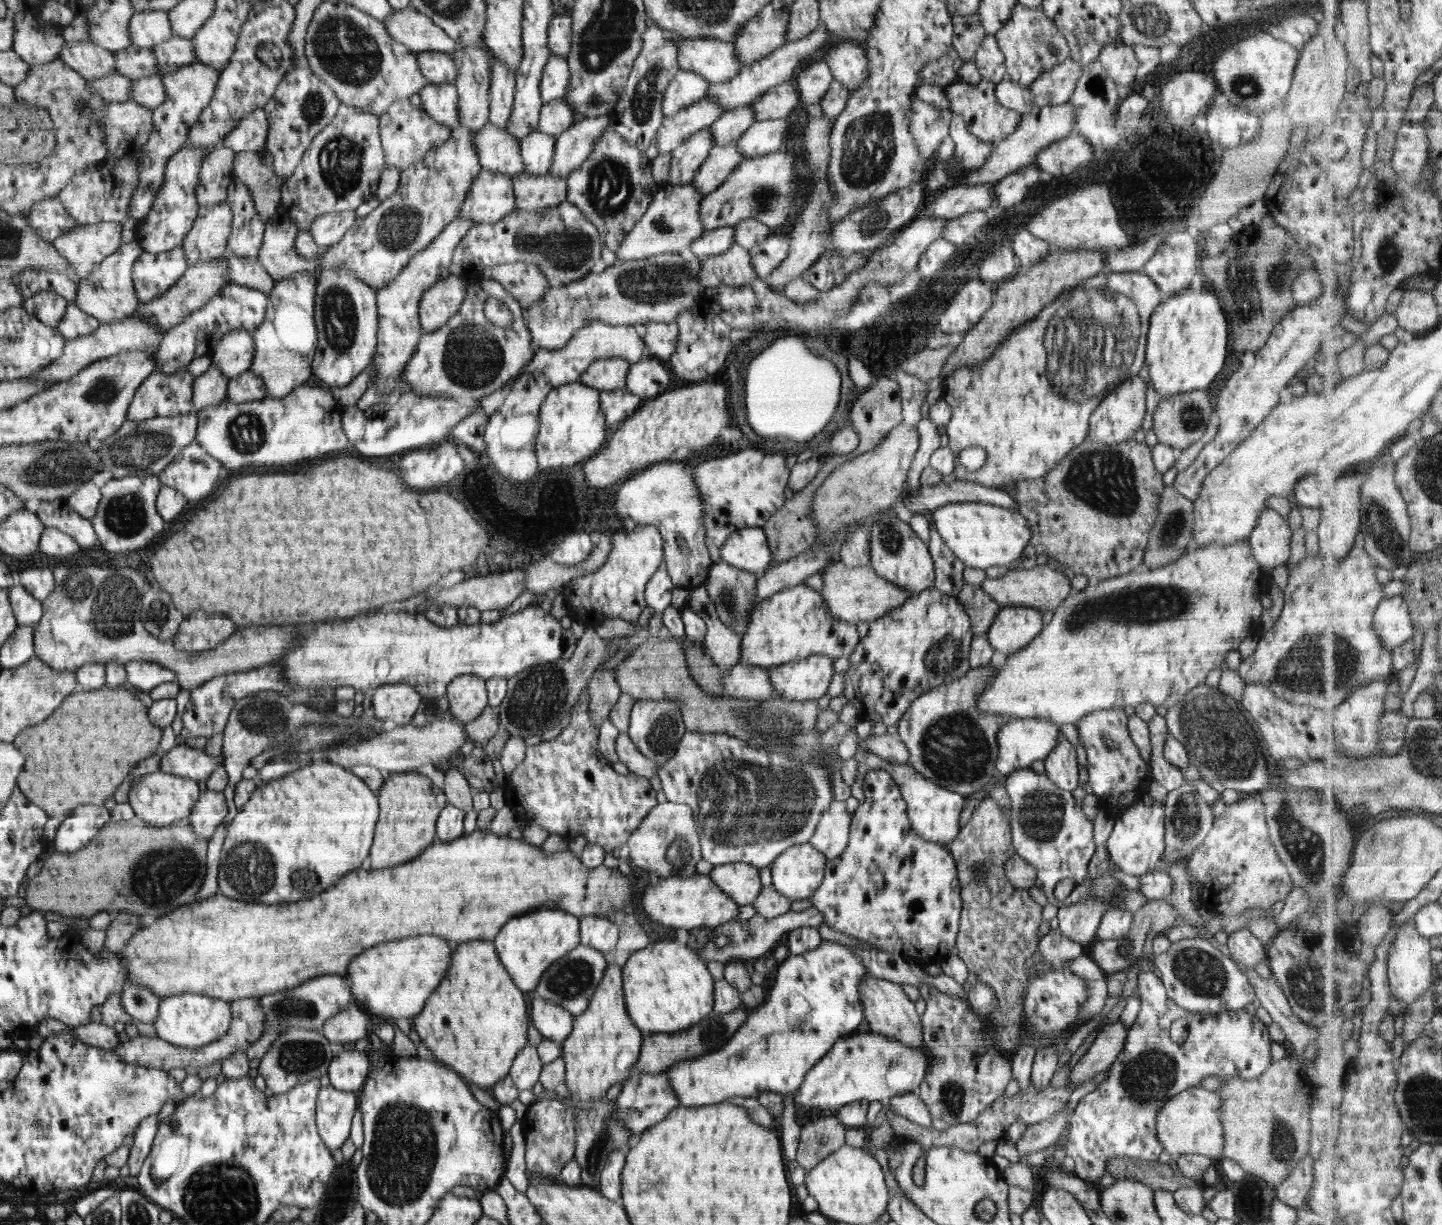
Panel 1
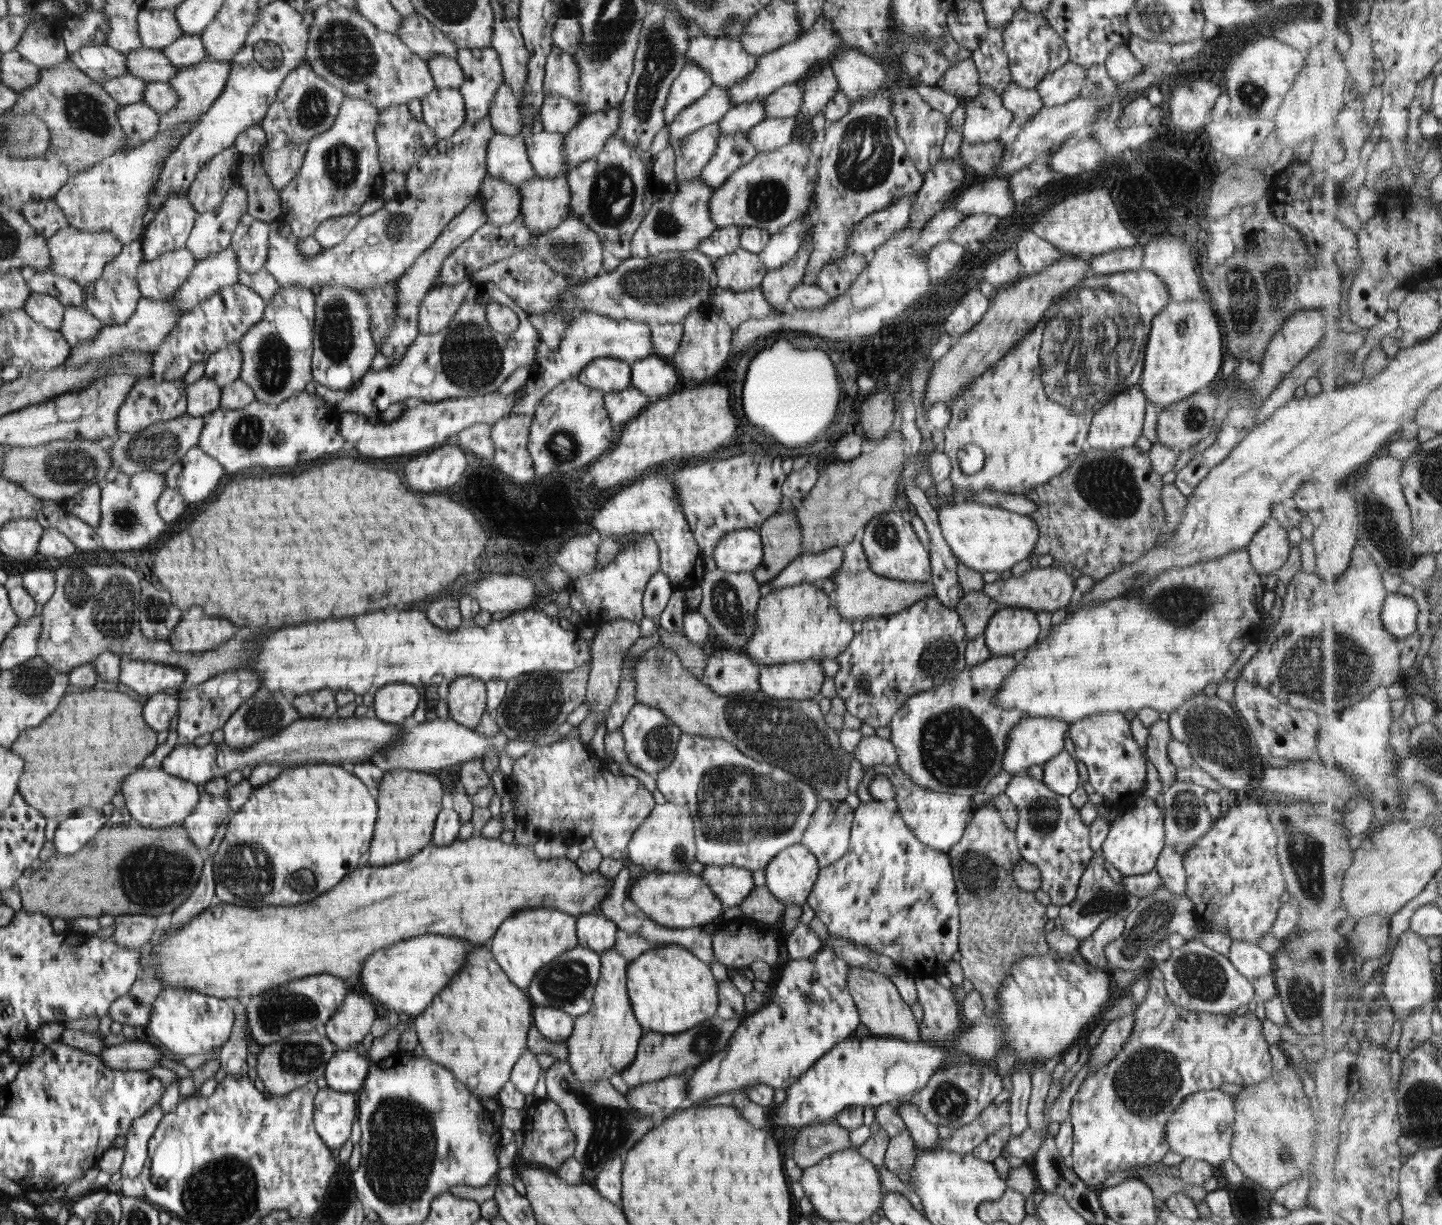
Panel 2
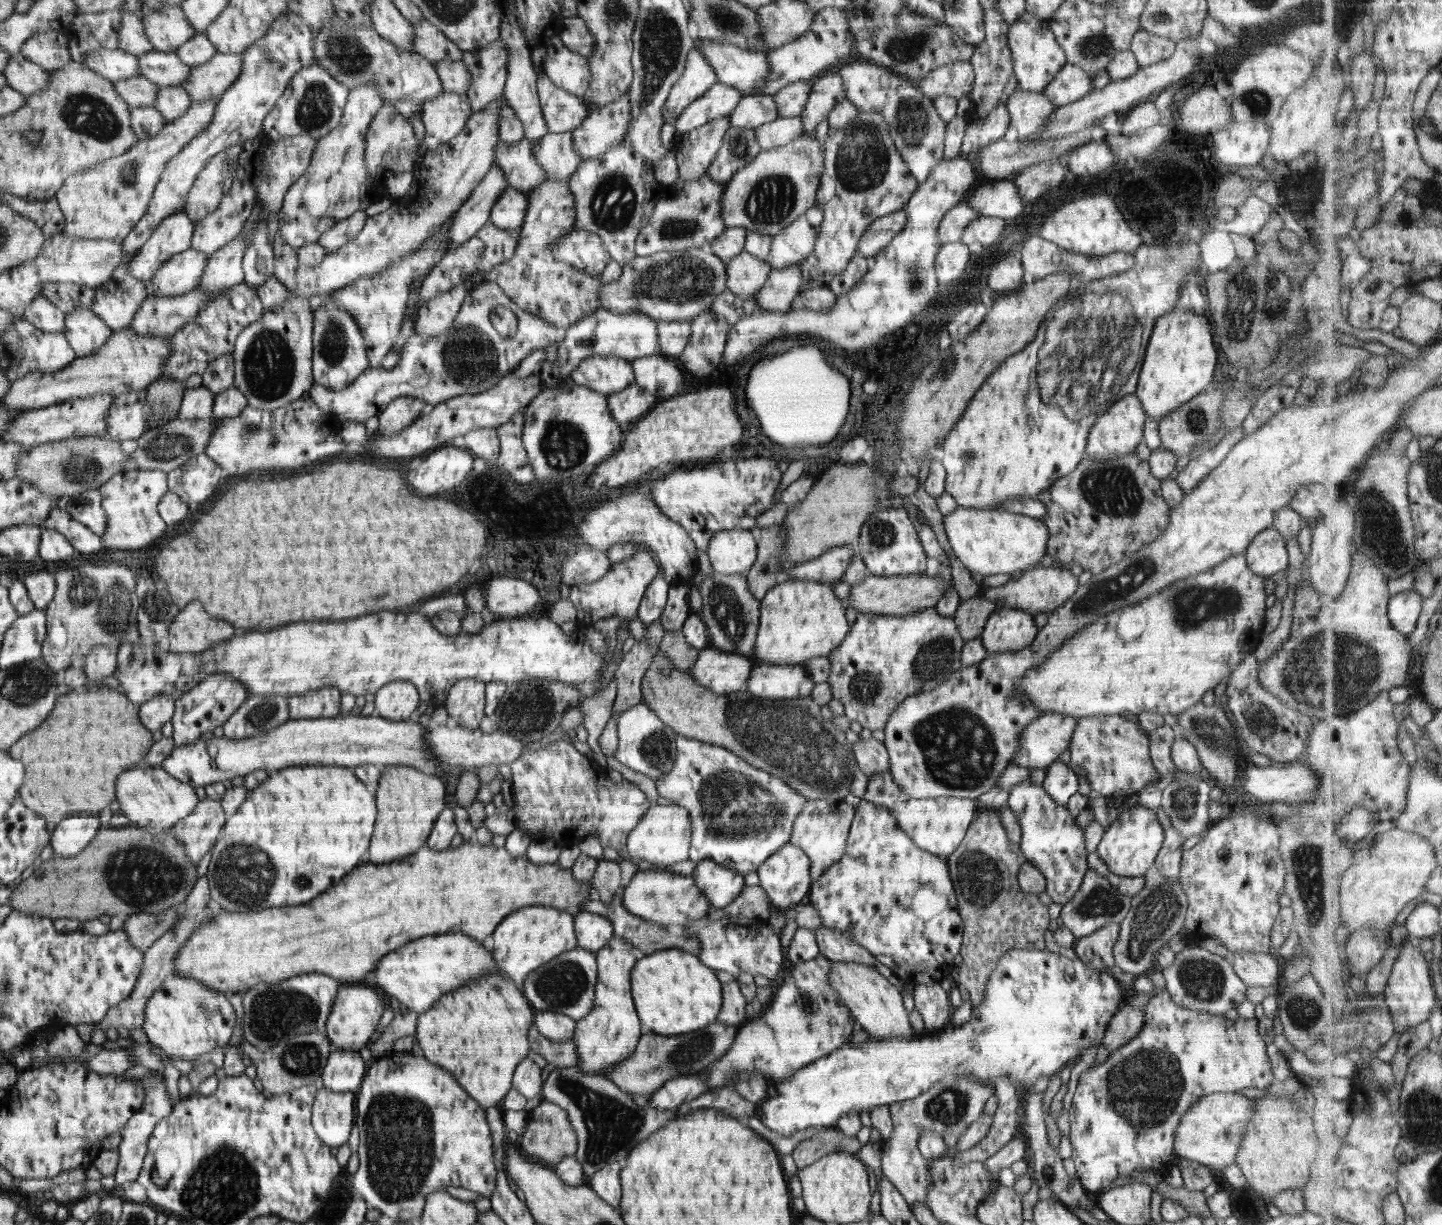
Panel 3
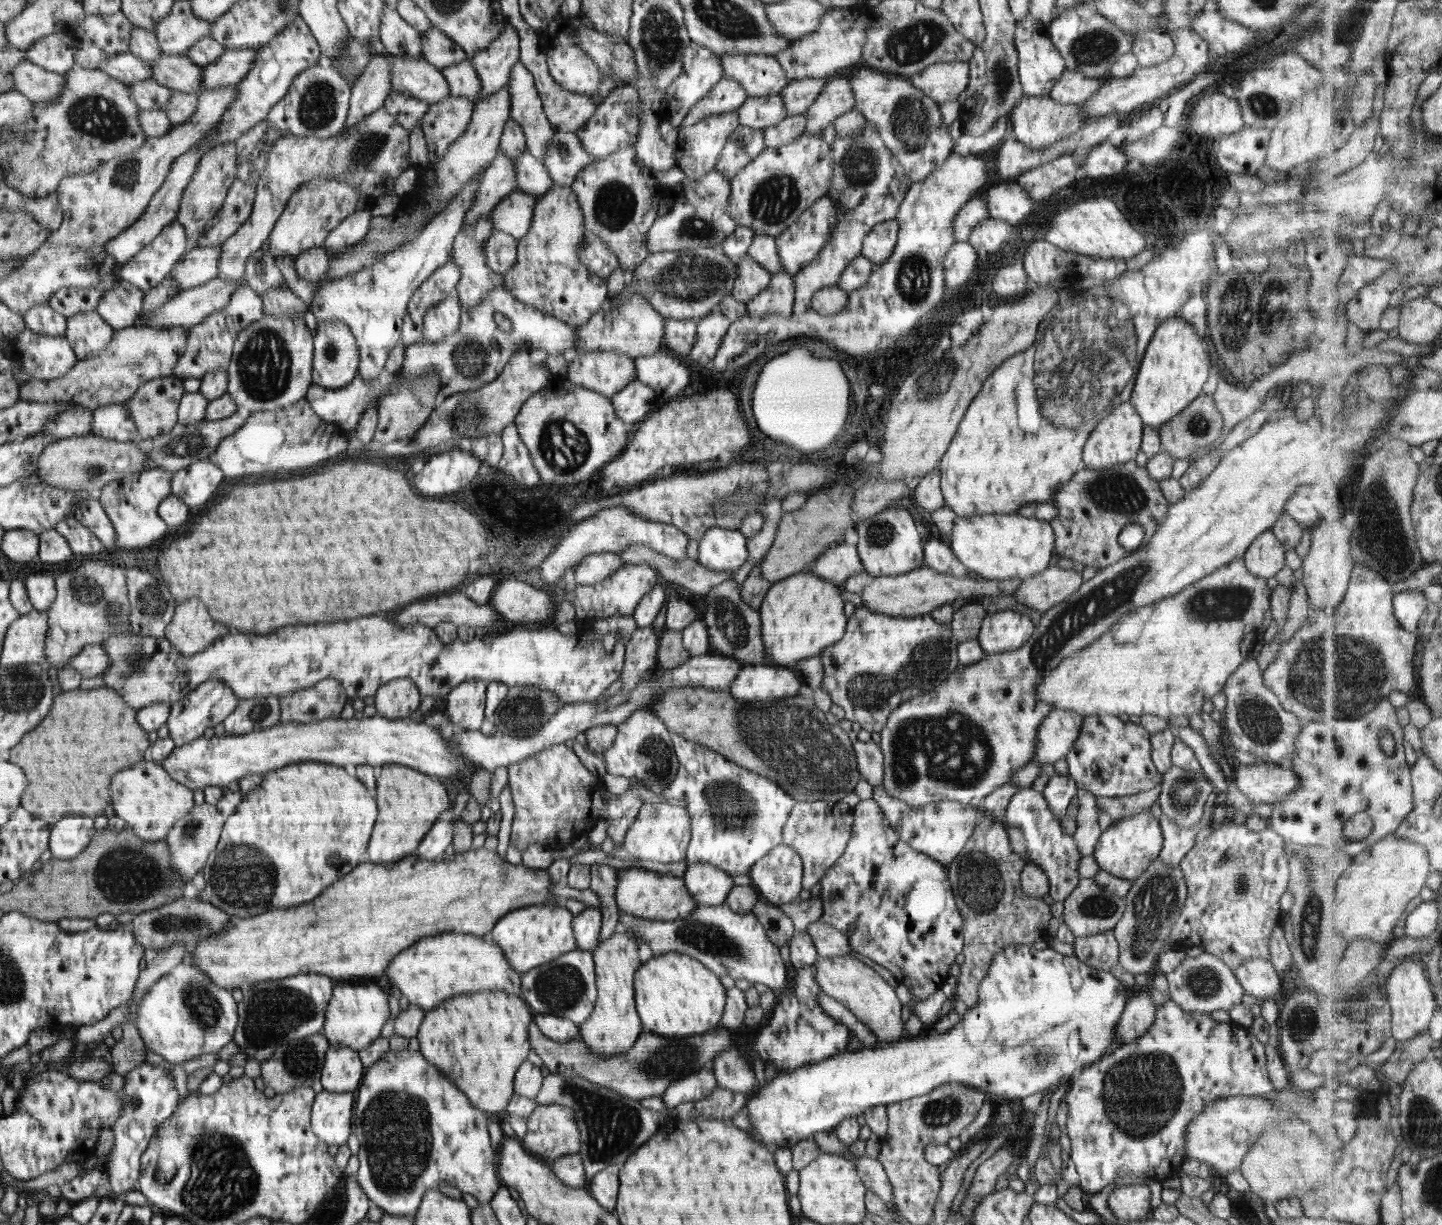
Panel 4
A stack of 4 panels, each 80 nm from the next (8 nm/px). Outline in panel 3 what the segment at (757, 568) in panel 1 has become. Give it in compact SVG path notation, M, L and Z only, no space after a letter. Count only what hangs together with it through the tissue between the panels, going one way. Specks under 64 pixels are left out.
M724 530L712 536L707 554L714 573L746 574L756 561L757 541L751 530Z

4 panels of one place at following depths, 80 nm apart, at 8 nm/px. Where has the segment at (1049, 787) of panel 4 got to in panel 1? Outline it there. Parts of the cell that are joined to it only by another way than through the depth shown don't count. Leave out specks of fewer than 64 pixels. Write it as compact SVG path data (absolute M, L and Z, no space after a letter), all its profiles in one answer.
M1060 731L1056 748L1043 761L1046 777L1058 788L1072 792L1078 786L1079 764L1076 761L1076 749Z

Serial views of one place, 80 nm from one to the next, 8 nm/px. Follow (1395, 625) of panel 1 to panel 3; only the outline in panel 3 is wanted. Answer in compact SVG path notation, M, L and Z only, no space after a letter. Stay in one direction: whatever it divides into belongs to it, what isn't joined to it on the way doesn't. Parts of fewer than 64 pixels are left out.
M1416 589L1394 595L1390 605L1390 616L1402 632L1412 634L1418 630L1418 622L1422 618L1426 599L1424 594Z

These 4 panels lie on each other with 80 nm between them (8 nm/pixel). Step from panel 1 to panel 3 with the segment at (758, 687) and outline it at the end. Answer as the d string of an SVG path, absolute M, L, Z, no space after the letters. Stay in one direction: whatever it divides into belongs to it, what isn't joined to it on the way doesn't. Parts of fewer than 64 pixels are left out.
M702 649L695 666L686 671L702 686L719 695L744 691L750 671L757 662L736 653Z

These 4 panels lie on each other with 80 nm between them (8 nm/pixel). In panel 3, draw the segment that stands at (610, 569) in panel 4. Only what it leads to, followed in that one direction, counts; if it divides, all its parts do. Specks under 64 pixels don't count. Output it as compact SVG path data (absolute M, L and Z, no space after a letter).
M576 544L576 547L574 552L566 555L566 563L562 565L563 584L573 587L582 582L600 580L613 566L605 552L589 544Z

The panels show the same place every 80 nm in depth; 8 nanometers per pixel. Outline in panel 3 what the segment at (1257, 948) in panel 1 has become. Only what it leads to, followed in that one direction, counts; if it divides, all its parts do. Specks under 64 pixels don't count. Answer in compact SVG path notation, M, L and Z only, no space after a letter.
M1237 952L1231 963L1236 975L1248 988L1278 986L1282 968L1269 952Z

